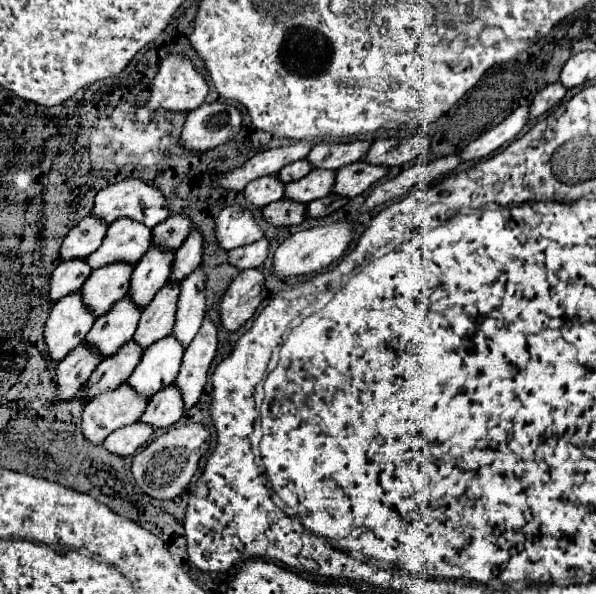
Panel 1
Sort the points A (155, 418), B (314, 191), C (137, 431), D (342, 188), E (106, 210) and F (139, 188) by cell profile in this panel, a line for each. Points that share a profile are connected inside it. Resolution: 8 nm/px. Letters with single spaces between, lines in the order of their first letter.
A
B
C
D
E F

